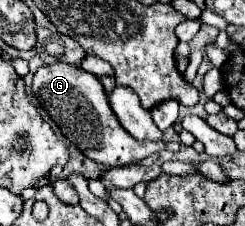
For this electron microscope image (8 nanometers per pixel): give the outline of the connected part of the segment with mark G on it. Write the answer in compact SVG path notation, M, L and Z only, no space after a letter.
M68 63L42 65L32 77L32 93L38 99L38 107L58 125L62 135L94 163L104 167L122 167L166 149L164 141L136 141L132 135L126 135L110 111L100 79L80 67L72 67Z

